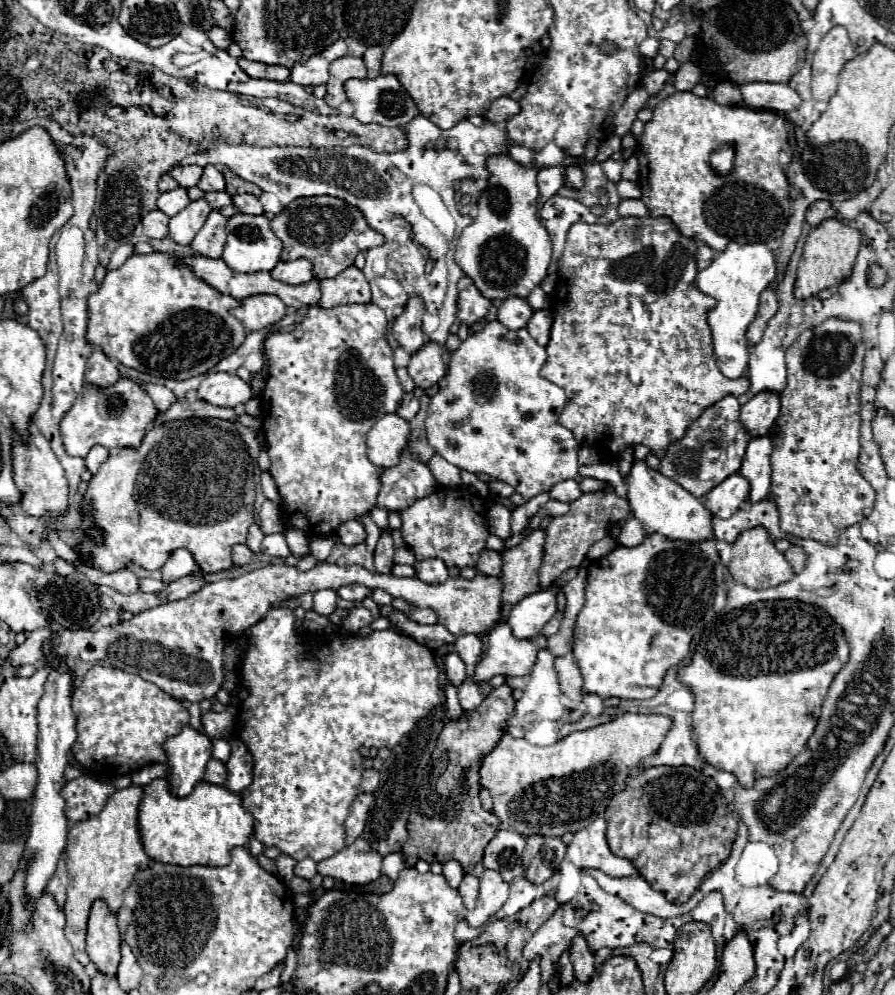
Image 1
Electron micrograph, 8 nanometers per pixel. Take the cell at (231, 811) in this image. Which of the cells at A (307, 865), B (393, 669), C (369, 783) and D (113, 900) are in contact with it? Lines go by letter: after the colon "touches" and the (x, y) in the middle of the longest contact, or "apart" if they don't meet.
A: apart
B: touches (248, 811)
C: apart
D: touches (139, 826)

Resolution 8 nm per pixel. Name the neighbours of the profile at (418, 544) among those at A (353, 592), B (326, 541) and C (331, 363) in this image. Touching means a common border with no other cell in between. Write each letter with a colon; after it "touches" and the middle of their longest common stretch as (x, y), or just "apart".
A: apart
B: apart
C: apart

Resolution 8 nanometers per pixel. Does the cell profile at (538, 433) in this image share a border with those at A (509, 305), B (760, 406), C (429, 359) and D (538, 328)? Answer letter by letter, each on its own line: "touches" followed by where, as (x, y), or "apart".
A: touches (508, 327)
B: apart
C: touches (443, 376)
D: touches (533, 338)

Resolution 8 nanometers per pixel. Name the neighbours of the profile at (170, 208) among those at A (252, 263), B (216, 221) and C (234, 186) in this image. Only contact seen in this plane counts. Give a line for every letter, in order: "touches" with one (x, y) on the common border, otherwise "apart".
A: apart
B: apart
C: apart

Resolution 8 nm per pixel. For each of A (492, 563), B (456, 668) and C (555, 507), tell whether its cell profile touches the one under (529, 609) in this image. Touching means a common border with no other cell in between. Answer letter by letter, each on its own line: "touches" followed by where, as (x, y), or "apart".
A: apart
B: apart
C: apart

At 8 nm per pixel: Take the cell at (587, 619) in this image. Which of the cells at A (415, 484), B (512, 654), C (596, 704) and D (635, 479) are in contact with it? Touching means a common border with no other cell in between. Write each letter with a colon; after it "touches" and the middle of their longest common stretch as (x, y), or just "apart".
A: apart
B: apart
C: touches (595, 693)
D: touches (678, 539)

